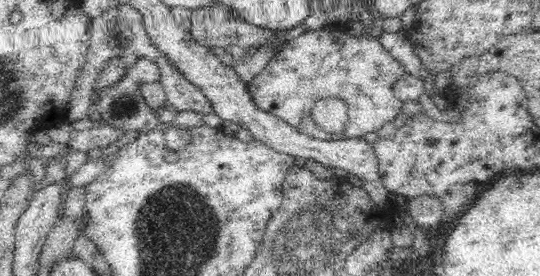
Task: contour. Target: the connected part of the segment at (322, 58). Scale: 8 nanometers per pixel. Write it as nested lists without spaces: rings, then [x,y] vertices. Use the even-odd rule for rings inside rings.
[[[329,29],[305,30],[299,37],[291,39],[283,45],[279,53],[275,54],[269,63],[249,81],[249,94],[259,109],[273,114],[297,131],[325,141],[337,141],[349,137],[363,137],[366,133],[376,132],[387,121],[394,121],[401,113],[403,102],[395,98],[393,85],[406,74],[405,68],[389,55],[387,49],[381,45],[378,38],[369,34],[351,35],[343,33],[337,35]],[[337,98],[348,105],[348,122],[343,132],[329,133],[322,130],[314,121],[312,109],[319,99]]]

